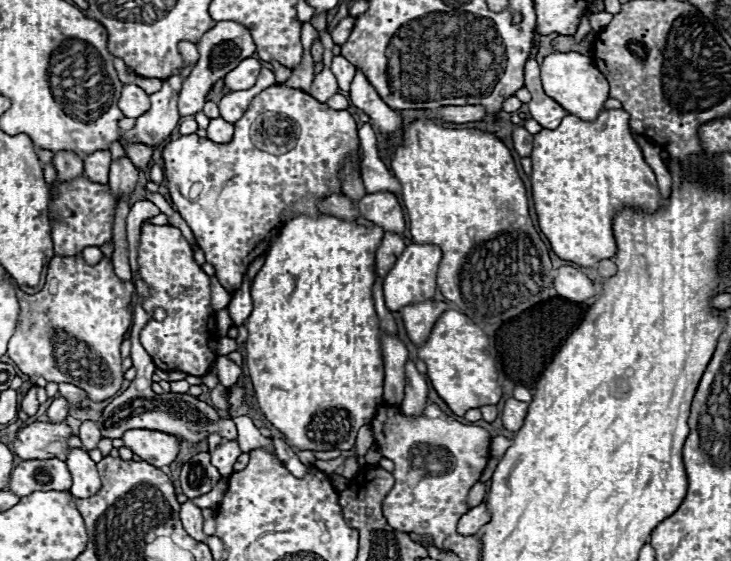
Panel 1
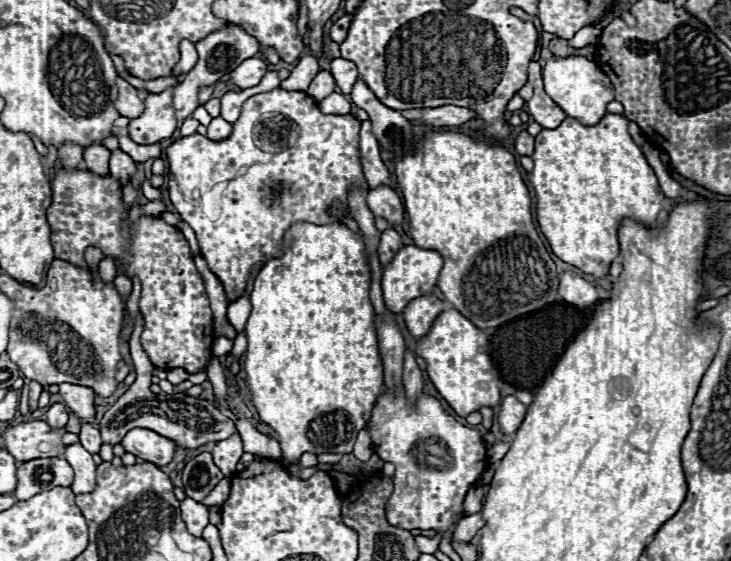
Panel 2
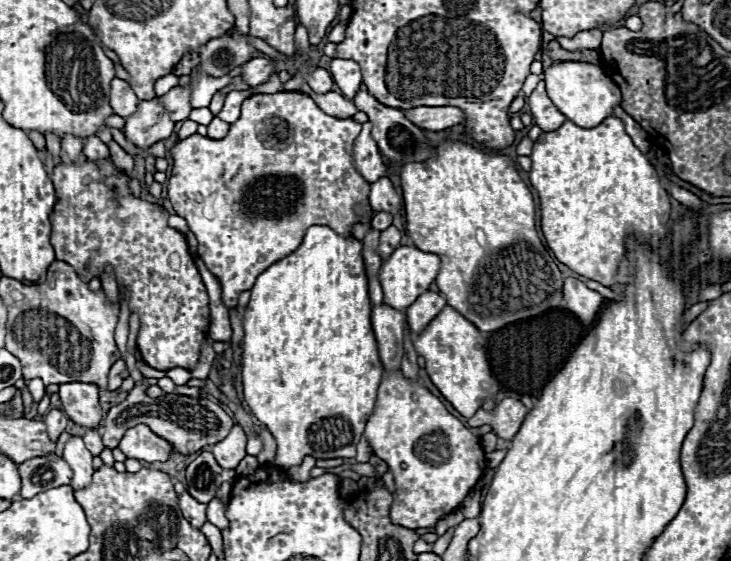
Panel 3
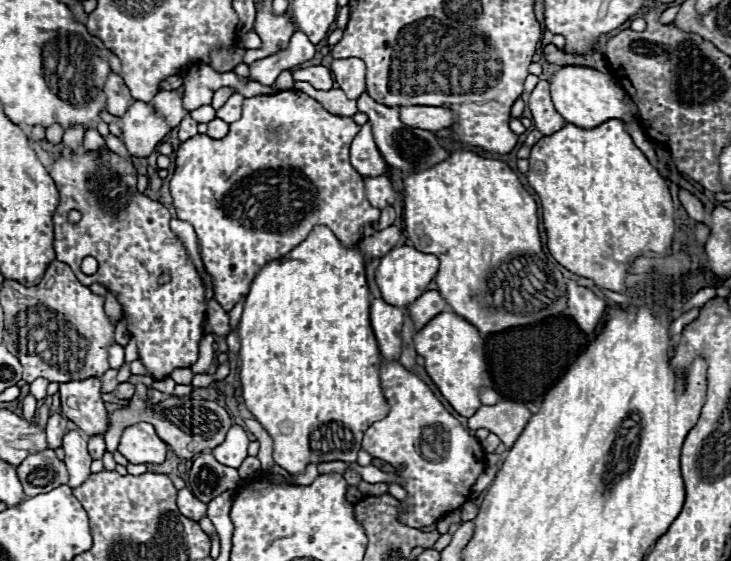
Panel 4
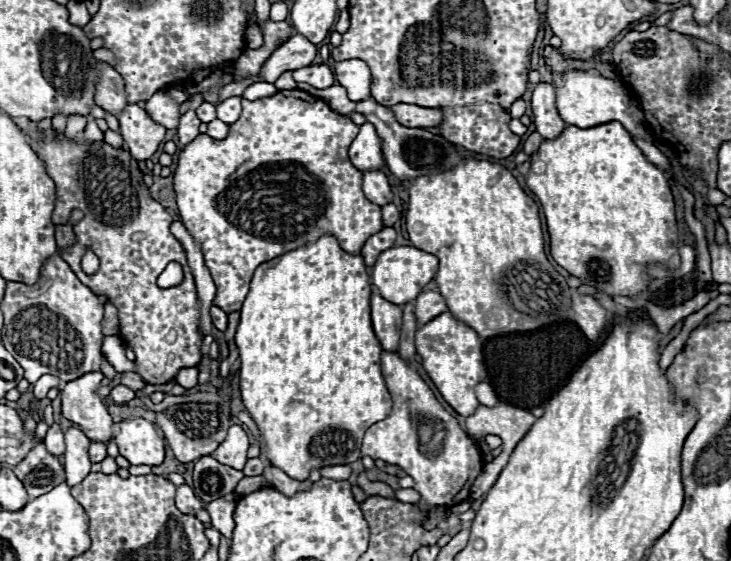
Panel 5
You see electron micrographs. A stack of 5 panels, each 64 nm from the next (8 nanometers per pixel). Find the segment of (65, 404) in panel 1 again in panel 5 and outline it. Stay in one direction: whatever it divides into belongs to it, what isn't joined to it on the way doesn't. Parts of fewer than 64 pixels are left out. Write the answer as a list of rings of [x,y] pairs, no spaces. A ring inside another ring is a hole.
[[[54,422],[54,424],[48,428],[46,438],[44,438],[44,444],[46,444],[46,448],[48,448],[50,454],[54,454],[54,456],[64,454],[64,450],[66,450],[66,446],[64,446],[64,430],[60,428],[58,422]]]

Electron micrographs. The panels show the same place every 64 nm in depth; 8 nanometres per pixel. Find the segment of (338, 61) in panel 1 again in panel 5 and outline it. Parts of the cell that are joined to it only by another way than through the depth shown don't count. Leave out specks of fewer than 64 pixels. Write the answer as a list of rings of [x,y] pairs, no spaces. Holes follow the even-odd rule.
[[[358,58],[336,62],[334,74],[336,74],[338,84],[346,88],[348,98],[352,102],[370,98],[370,68],[366,66],[366,62]]]

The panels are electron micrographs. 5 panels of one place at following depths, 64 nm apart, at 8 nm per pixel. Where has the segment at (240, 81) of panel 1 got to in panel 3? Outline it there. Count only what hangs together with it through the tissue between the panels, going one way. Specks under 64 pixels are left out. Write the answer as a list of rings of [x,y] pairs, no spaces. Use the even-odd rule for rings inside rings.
[[[252,58],[242,66],[242,80],[248,86],[264,84],[276,72],[276,62],[270,58]]]

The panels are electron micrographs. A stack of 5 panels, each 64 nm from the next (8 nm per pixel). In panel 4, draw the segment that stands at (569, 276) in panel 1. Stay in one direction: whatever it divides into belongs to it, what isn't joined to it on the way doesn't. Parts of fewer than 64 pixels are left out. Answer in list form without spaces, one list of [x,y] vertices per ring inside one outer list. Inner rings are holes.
[[[568,280],[566,294],[568,294],[568,314],[578,322],[578,326],[584,332],[592,334],[598,328],[602,314],[606,310],[604,300],[598,298],[592,290],[576,284],[574,280]]]

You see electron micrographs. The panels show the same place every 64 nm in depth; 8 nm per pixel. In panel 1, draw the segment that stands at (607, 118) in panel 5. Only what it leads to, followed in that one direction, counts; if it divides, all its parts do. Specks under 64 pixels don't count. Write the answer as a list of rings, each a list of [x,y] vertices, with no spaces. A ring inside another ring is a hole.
[[[552,52],[544,56],[540,64],[540,78],[544,92],[554,98],[568,114],[574,114],[586,122],[594,120],[598,112],[604,108],[604,100],[608,98],[608,82],[598,72],[594,62],[578,52]]]

